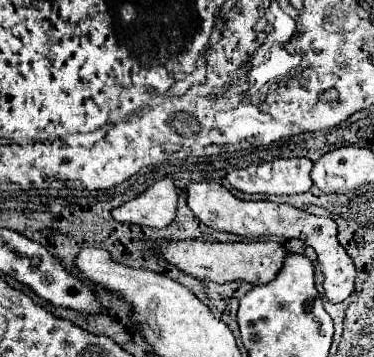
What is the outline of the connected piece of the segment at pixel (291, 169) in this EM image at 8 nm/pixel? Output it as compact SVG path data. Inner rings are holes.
M275 159L271 163L251 165L247 169L235 169L227 175L231 187L243 193L265 195L297 195L311 189L309 173L313 163L301 159Z

